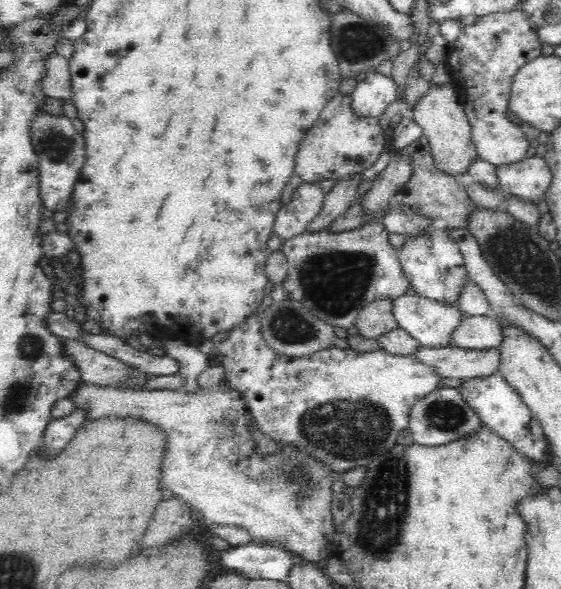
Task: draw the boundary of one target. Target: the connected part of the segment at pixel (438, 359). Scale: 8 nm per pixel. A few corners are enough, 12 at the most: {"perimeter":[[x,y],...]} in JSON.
{"perimeter":[[421,347],[414,355],[441,377],[499,373],[500,348]]}

